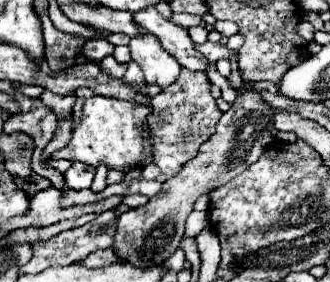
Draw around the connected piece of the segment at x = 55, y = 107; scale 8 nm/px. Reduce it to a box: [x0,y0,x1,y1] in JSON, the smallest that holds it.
[41,94,75,120]

